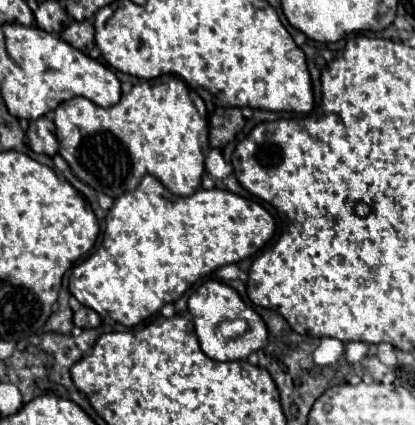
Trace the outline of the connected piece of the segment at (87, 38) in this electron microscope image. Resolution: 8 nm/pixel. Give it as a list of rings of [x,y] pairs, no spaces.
[[[82,20],[82,22],[72,22],[64,32],[62,32],[62,40],[66,40],[70,46],[78,48],[80,52],[88,54],[96,44],[94,44],[94,26],[90,20]]]

